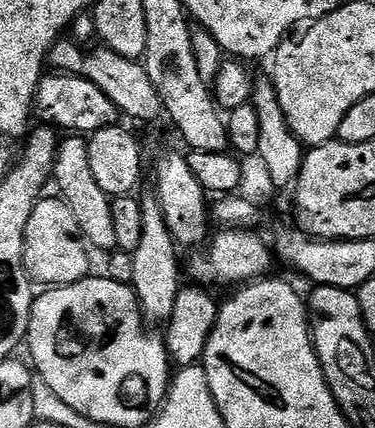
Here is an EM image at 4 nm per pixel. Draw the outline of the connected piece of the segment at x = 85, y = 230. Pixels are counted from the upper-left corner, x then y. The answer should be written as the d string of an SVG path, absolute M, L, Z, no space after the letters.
M69 135L66 138L66 141L64 138L57 146L57 158L52 176L55 185L57 181L58 191L56 190L56 192L59 194L60 200L65 201L67 207L71 207L82 238L94 250L96 250L95 248L107 249L106 251L116 250L115 226L111 216L113 203L103 191L103 187L99 187L95 174L91 171L91 158L87 155L89 142L81 135Z

